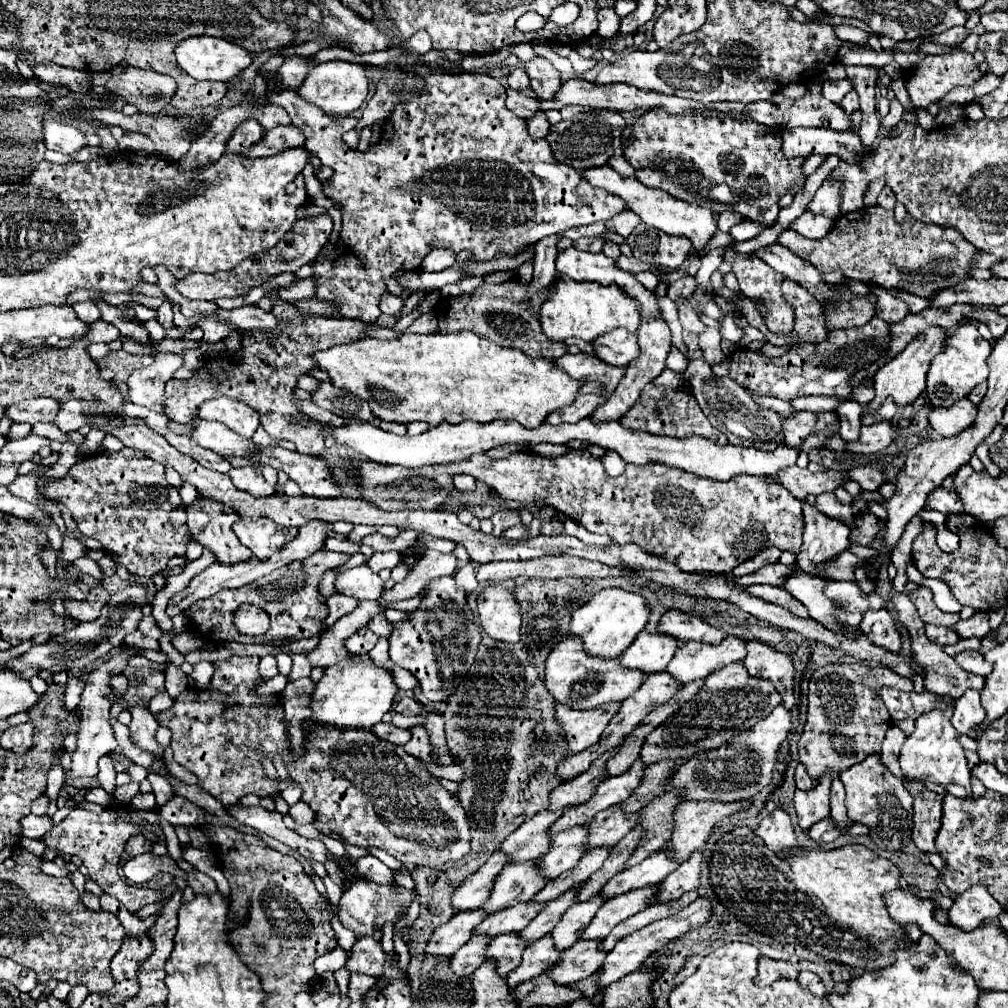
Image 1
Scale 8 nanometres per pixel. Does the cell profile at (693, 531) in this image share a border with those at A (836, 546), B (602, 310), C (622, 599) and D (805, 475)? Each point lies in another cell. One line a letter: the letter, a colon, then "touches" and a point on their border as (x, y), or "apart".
A: touches (802, 531)
B: apart
C: apart
D: touches (784, 488)

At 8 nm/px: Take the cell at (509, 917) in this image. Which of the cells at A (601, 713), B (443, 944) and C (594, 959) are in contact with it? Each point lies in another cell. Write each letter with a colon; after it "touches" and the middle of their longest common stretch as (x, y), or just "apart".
A: apart
B: touches (479, 924)
C: apart

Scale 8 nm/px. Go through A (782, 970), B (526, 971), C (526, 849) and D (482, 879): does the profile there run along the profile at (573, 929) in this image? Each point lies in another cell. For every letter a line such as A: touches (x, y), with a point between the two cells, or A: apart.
A: apart
B: touches (554, 943)
C: apart
D: apart

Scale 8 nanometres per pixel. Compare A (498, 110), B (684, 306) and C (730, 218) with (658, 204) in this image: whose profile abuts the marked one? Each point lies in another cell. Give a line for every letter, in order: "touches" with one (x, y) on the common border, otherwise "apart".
A: touches (604, 190)
B: apart
C: touches (716, 222)

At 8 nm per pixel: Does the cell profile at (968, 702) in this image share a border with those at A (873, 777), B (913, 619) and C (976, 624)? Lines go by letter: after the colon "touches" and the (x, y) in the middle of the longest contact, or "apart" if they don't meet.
A: apart
B: touches (967, 690)
C: apart

